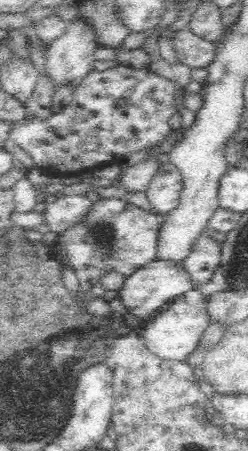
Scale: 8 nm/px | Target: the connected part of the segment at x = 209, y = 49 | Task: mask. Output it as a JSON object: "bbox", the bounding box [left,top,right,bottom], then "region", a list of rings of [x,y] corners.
{"bbox":[172,30,218,70],"region":[[[189,30],[181,31],[172,41],[173,48],[178,54],[178,60],[189,70],[198,67],[207,68],[216,61],[218,44],[207,41]]]}

